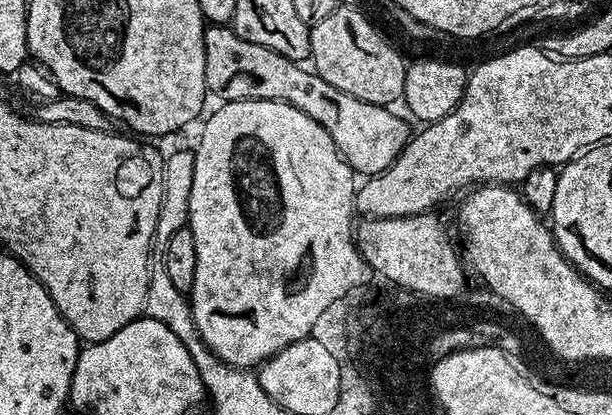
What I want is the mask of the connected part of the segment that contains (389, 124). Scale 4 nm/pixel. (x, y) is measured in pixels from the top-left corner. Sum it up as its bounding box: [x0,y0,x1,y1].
[205,26,411,178]

